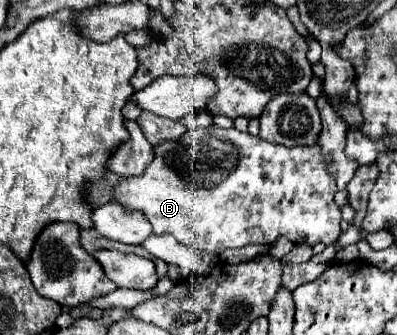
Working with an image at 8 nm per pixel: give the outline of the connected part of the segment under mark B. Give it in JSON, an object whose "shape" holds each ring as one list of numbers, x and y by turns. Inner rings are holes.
{"shape":[[216,125,200,131,186,131,180,141,164,141,154,147,154,161,138,177,120,181,114,189,114,201,128,209,146,213,152,233,168,233,184,245,192,245,206,253,222,253,224,249,244,247,250,243,272,245,276,239,286,237,292,243,306,245,332,245,340,237,340,207,334,201,336,181,326,171,328,163,320,155,318,143,312,147,286,149,242,133,238,129,220,129]]}

